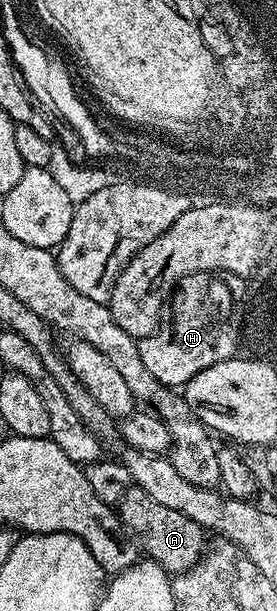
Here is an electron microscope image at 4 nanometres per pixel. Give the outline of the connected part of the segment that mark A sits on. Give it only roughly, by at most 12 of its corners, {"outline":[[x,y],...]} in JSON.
{"outline":[[128,487],[117,514],[172,576],[203,555],[197,521]]}

